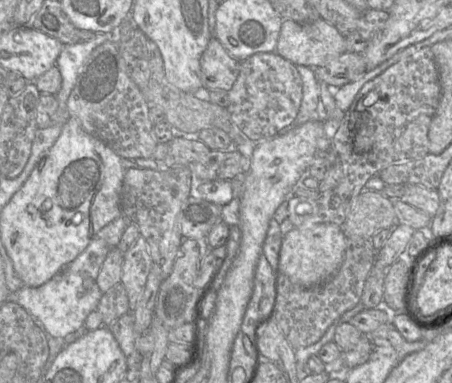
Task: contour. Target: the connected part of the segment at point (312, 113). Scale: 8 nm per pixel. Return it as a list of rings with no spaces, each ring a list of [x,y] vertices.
[[[297,65],[296,69],[302,80],[302,99],[293,125],[300,125],[307,121],[322,121],[325,124],[328,115],[320,101],[319,81],[314,69],[303,65]]]

